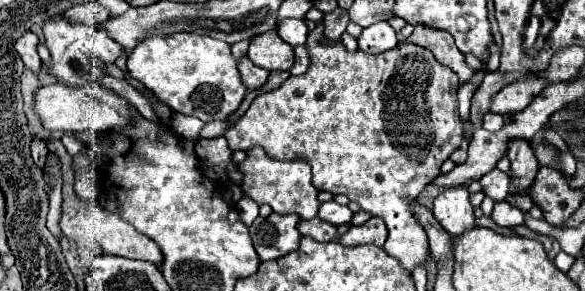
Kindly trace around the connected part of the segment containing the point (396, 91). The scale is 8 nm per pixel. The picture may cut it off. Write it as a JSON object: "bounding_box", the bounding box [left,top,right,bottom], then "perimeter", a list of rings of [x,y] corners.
{"bounding_box":[225,20,463,272],"perimeter":[[[319,20],[315,30],[309,32],[309,38],[307,38],[307,44],[305,44],[307,52],[309,52],[309,58],[311,58],[309,70],[305,74],[301,74],[301,76],[289,76],[277,90],[259,94],[251,102],[247,112],[237,120],[237,124],[225,132],[225,138],[227,138],[231,150],[249,150],[249,148],[261,146],[261,148],[267,150],[267,156],[271,156],[273,160],[305,160],[311,166],[311,170],[313,170],[313,186],[317,190],[327,190],[331,194],[345,194],[351,202],[357,202],[365,212],[385,220],[387,230],[389,230],[389,238],[387,238],[383,250],[389,256],[397,258],[399,264],[405,270],[413,272],[417,266],[425,266],[427,264],[427,258],[429,258],[429,238],[425,236],[425,230],[417,224],[417,220],[413,218],[413,214],[411,214],[407,204],[417,198],[417,194],[441,172],[441,164],[451,156],[451,152],[461,146],[463,122],[461,122],[459,108],[457,108],[459,76],[449,66],[443,66],[441,62],[437,62],[437,58],[423,46],[417,46],[417,44],[411,44],[411,42],[399,42],[389,52],[383,52],[383,54],[377,54],[377,56],[369,56],[367,52],[361,52],[361,48],[349,52],[341,40],[329,40],[323,34],[323,30],[325,30],[325,24],[323,24],[323,20]]]}

